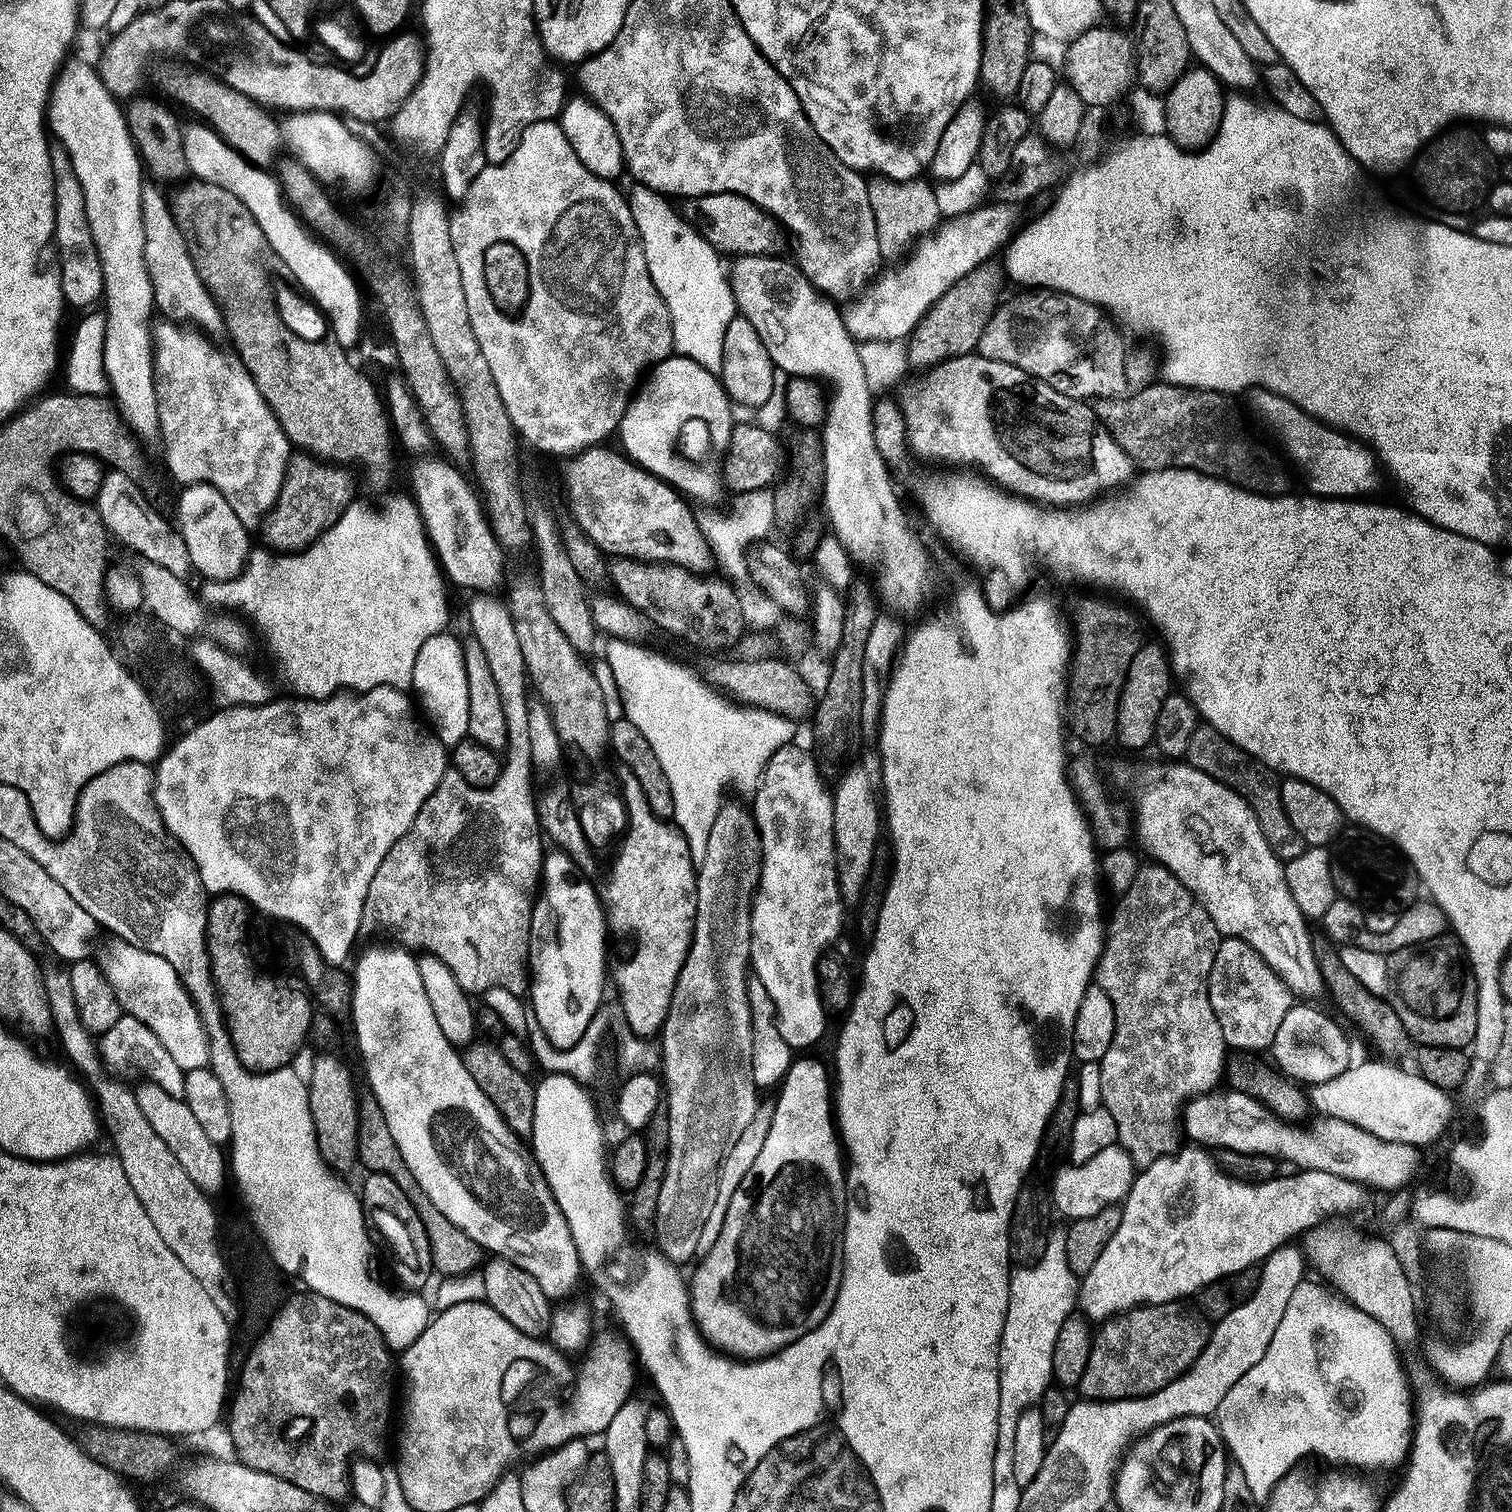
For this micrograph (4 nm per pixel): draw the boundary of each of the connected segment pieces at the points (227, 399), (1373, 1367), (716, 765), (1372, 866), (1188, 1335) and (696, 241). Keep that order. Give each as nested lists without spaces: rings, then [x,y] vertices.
[[[167,318],[161,321],[161,324],[159,321],[154,328],[154,359],[159,439],[164,440],[168,472],[180,486],[214,486],[215,490],[225,496],[240,522],[250,532],[257,531],[263,523],[264,516],[280,497],[285,470],[292,456],[291,442],[248,372],[241,370],[235,363],[232,365],[227,354],[222,349],[215,348],[210,341],[203,340],[208,338],[199,331],[189,330]]]
[[[1306,1278],[1300,1283],[1298,1290],[1294,1290],[1290,1297],[1290,1302],[1286,1302],[1286,1314],[1282,1314],[1282,1322],[1278,1322],[1278,1330],[1274,1330],[1274,1338],[1268,1352],[1262,1354],[1262,1362],[1258,1362],[1251,1370],[1246,1370],[1246,1374],[1242,1374],[1242,1378],[1238,1378],[1234,1386],[1230,1386],[1230,1394],[1222,1398],[1222,1406],[1218,1406],[1216,1411],[1214,1423],[1220,1429],[1220,1438],[1224,1441],[1227,1455],[1242,1468],[1253,1501],[1267,1501],[1273,1486],[1293,1471],[1303,1456],[1321,1456],[1322,1459],[1329,1460],[1332,1466],[1349,1464],[1352,1467],[1349,1469],[1360,1470],[1356,1468],[1392,1468],[1399,1460],[1401,1463],[1410,1451],[1414,1431],[1414,1396],[1411,1391],[1408,1393],[1408,1380],[1404,1377],[1404,1368],[1396,1353],[1397,1341],[1378,1322],[1374,1322],[1374,1318],[1358,1310],[1347,1299],[1341,1298],[1331,1287],[1328,1288],[1315,1284],[1312,1278]]]
[[[613,638],[605,639],[604,642],[604,656],[608,659],[608,668],[616,683],[620,704],[624,707],[623,719],[634,722],[634,726],[642,730],[646,742],[650,742],[650,750],[654,750],[658,757],[658,763],[666,773],[666,779],[670,781],[670,790],[674,790],[672,820],[686,838],[692,863],[699,866],[702,858],[706,858],[710,826],[714,826],[714,818],[718,818],[718,810],[725,799],[724,791],[735,780],[745,780],[749,786],[759,784],[760,775],[772,760],[772,755],[797,739],[797,721],[761,708],[741,706],[717,691],[707,679],[700,677],[699,680],[690,669],[683,668],[664,656],[647,652],[639,643]]]
[[[1367,830],[1354,833],[1345,831],[1336,837],[1330,848],[1332,861],[1330,874],[1332,887],[1345,900],[1354,900],[1361,906],[1377,904],[1399,913],[1417,899],[1418,877],[1406,863],[1405,857],[1395,844]]]
[[[1176,1302],[1150,1304],[1103,1321],[1092,1342],[1079,1395],[1089,1400],[1135,1400],[1138,1396],[1152,1396],[1178,1379],[1202,1354],[1210,1331],[1203,1315],[1180,1306]]]
[[[636,186],[627,197],[640,241],[644,247],[650,278],[666,302],[672,319],[672,346],[679,355],[698,362],[706,370],[722,370],[722,338],[726,326],[737,315],[726,268],[720,265],[721,253],[711,248],[699,231],[671,208],[669,201],[653,188]]]

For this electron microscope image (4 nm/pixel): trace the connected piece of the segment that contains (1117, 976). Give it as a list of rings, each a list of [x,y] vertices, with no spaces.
[[[1155,862],[1141,863],[1136,869],[1136,877],[1132,880],[1127,892],[1119,897],[1116,904],[1116,913],[1106,924],[1104,937],[1104,949],[1100,960],[1096,963],[1094,983],[1102,990],[1106,990],[1106,998],[1110,998],[1110,1006],[1114,1006],[1114,1038],[1110,1050],[1100,1059],[1100,1077],[1102,1078],[1102,1090],[1100,1099],[1102,1107],[1113,1116],[1116,1127],[1116,1138],[1121,1148],[1125,1148],[1130,1154],[1132,1163],[1137,1169],[1144,1168],[1147,1164],[1153,1164],[1158,1158],[1169,1156],[1177,1151],[1176,1139],[1181,1139],[1182,1132],[1178,1127],[1178,1117],[1187,1101],[1195,1100],[1197,1096],[1207,1096],[1209,1092],[1217,1091],[1220,1075],[1224,1072],[1224,1052],[1226,1045],[1222,1038],[1222,1026],[1218,1026],[1218,1018],[1214,1018],[1214,1010],[1210,1006],[1210,994],[1208,993],[1208,979],[1210,970],[1214,966],[1214,954],[1218,943],[1218,933],[1214,922],[1206,914],[1206,910],[1200,905],[1199,900],[1189,892],[1187,886],[1172,873],[1169,868]]]

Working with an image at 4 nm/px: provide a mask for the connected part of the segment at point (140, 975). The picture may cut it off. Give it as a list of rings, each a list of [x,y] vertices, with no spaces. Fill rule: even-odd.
[[[117,939],[112,943],[116,944],[109,946],[108,953],[99,957],[98,963],[104,969],[110,986],[114,986],[121,1009],[158,1034],[158,1042],[166,1046],[170,1058],[178,1062],[184,1073],[209,1067],[209,1038],[204,1019],[200,1017],[200,1010],[190,993],[184,990],[184,983],[174,966],[170,966],[166,958],[135,948],[125,940]]]

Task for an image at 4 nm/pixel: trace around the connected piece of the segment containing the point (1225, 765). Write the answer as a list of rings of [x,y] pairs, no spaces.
[[[1201,723],[1194,730],[1194,738],[1190,738],[1186,760],[1192,767],[1202,770],[1219,784],[1224,784],[1230,790],[1234,790],[1248,803],[1248,809],[1253,812],[1257,822],[1260,823],[1260,829],[1270,850],[1280,861],[1287,862],[1303,854],[1305,842],[1290,826],[1286,812],[1282,810],[1280,785],[1273,769],[1267,764],[1262,764],[1253,756],[1249,756],[1247,752],[1243,752],[1237,744],[1231,744],[1221,732],[1214,730],[1206,723]]]

